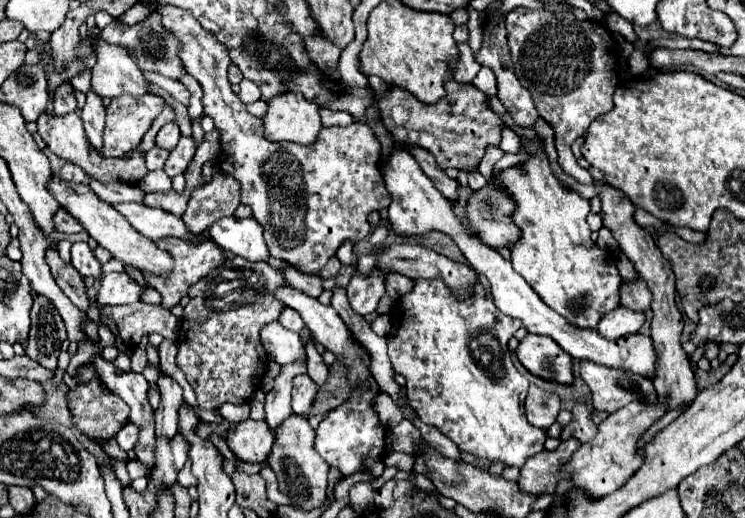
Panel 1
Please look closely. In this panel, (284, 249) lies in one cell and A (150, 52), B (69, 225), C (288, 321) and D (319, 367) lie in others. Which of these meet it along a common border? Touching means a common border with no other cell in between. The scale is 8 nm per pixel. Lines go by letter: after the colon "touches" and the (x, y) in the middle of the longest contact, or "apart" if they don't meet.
A: touches (176, 36)
B: apart
C: apart
D: apart

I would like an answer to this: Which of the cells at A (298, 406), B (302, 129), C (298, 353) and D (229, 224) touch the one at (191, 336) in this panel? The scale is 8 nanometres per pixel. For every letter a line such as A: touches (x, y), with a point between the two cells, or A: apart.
A: apart
B: apart
C: touches (262, 341)
D: touches (247, 259)

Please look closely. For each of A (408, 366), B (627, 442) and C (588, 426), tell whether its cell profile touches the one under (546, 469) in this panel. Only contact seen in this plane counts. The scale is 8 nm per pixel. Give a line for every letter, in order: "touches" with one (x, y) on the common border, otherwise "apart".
A: touches (531, 457)
B: touches (570, 457)
C: touches (572, 437)

